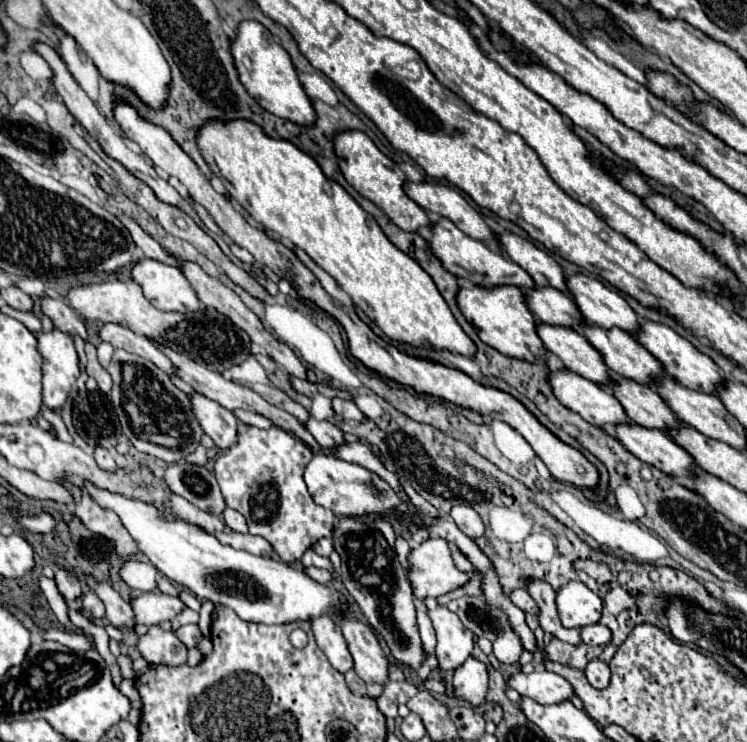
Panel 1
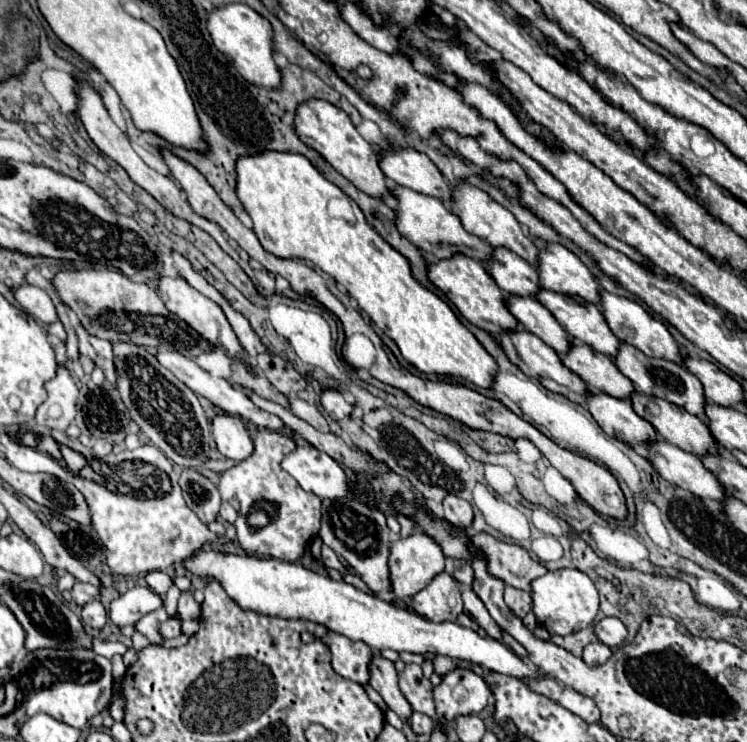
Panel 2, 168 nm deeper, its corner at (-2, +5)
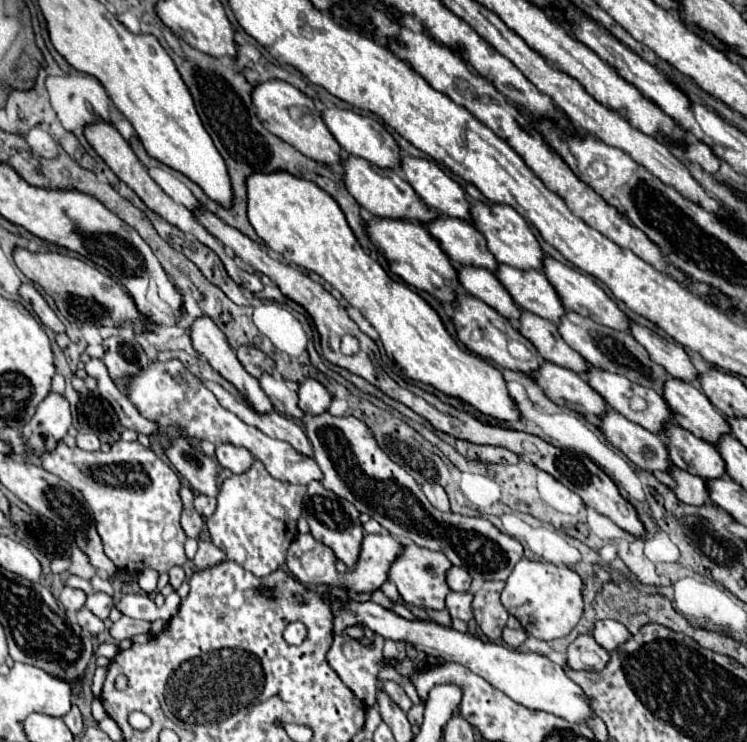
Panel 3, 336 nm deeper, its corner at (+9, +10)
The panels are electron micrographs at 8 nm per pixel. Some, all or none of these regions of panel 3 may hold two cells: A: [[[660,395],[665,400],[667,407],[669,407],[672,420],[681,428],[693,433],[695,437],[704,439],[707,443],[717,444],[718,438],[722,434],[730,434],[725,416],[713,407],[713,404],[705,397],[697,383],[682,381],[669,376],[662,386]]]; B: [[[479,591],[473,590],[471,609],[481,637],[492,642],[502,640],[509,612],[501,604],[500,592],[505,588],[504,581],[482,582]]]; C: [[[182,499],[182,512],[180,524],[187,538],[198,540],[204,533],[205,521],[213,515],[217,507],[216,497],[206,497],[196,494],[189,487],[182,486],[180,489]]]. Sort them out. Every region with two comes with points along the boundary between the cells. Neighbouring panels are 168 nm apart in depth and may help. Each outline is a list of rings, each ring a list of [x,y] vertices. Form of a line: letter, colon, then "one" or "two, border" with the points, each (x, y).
A: one
B: one
C: two, border (195, 493), (192, 506), (205, 520)

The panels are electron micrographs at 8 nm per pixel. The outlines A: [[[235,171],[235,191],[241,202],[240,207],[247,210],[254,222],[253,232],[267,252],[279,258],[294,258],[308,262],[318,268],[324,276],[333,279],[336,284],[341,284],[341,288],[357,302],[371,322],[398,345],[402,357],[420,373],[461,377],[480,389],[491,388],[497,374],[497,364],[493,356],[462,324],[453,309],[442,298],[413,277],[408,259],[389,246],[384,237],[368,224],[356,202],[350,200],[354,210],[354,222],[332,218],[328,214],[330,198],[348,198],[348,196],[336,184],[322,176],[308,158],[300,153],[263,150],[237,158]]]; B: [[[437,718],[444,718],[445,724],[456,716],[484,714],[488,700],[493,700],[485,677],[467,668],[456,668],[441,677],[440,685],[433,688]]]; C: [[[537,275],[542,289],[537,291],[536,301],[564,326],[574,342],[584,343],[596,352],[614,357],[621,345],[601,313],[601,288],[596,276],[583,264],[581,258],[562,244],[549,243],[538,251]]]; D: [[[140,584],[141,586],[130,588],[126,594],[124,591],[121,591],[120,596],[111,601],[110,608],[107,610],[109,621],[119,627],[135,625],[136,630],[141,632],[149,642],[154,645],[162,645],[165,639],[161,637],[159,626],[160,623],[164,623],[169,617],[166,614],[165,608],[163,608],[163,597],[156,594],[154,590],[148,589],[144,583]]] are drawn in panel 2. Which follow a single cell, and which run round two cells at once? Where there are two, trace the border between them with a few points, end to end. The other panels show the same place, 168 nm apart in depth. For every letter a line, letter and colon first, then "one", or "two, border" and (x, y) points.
A: one
B: one
C: two, border (542, 288), (556, 290), (564, 294), (577, 294), (584, 301), (595, 302), (600, 305)
D: two, border (162, 607), (146, 613), (135, 625)

